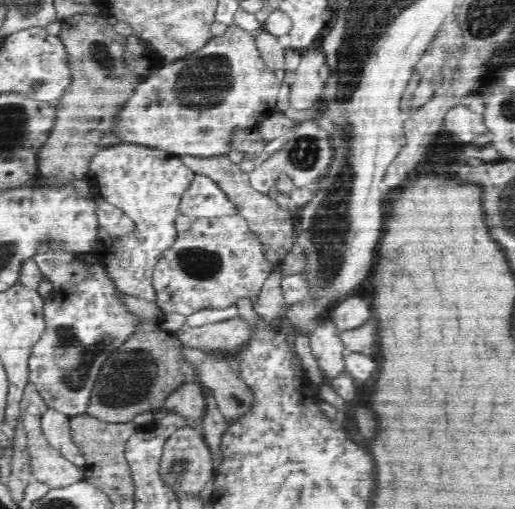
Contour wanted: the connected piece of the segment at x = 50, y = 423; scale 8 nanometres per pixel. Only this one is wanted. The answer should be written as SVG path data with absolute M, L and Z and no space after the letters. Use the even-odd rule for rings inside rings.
M48 409L41 417L40 427L48 443L56 448L69 462L78 467L85 466L86 458L72 441L70 432L70 417Z

